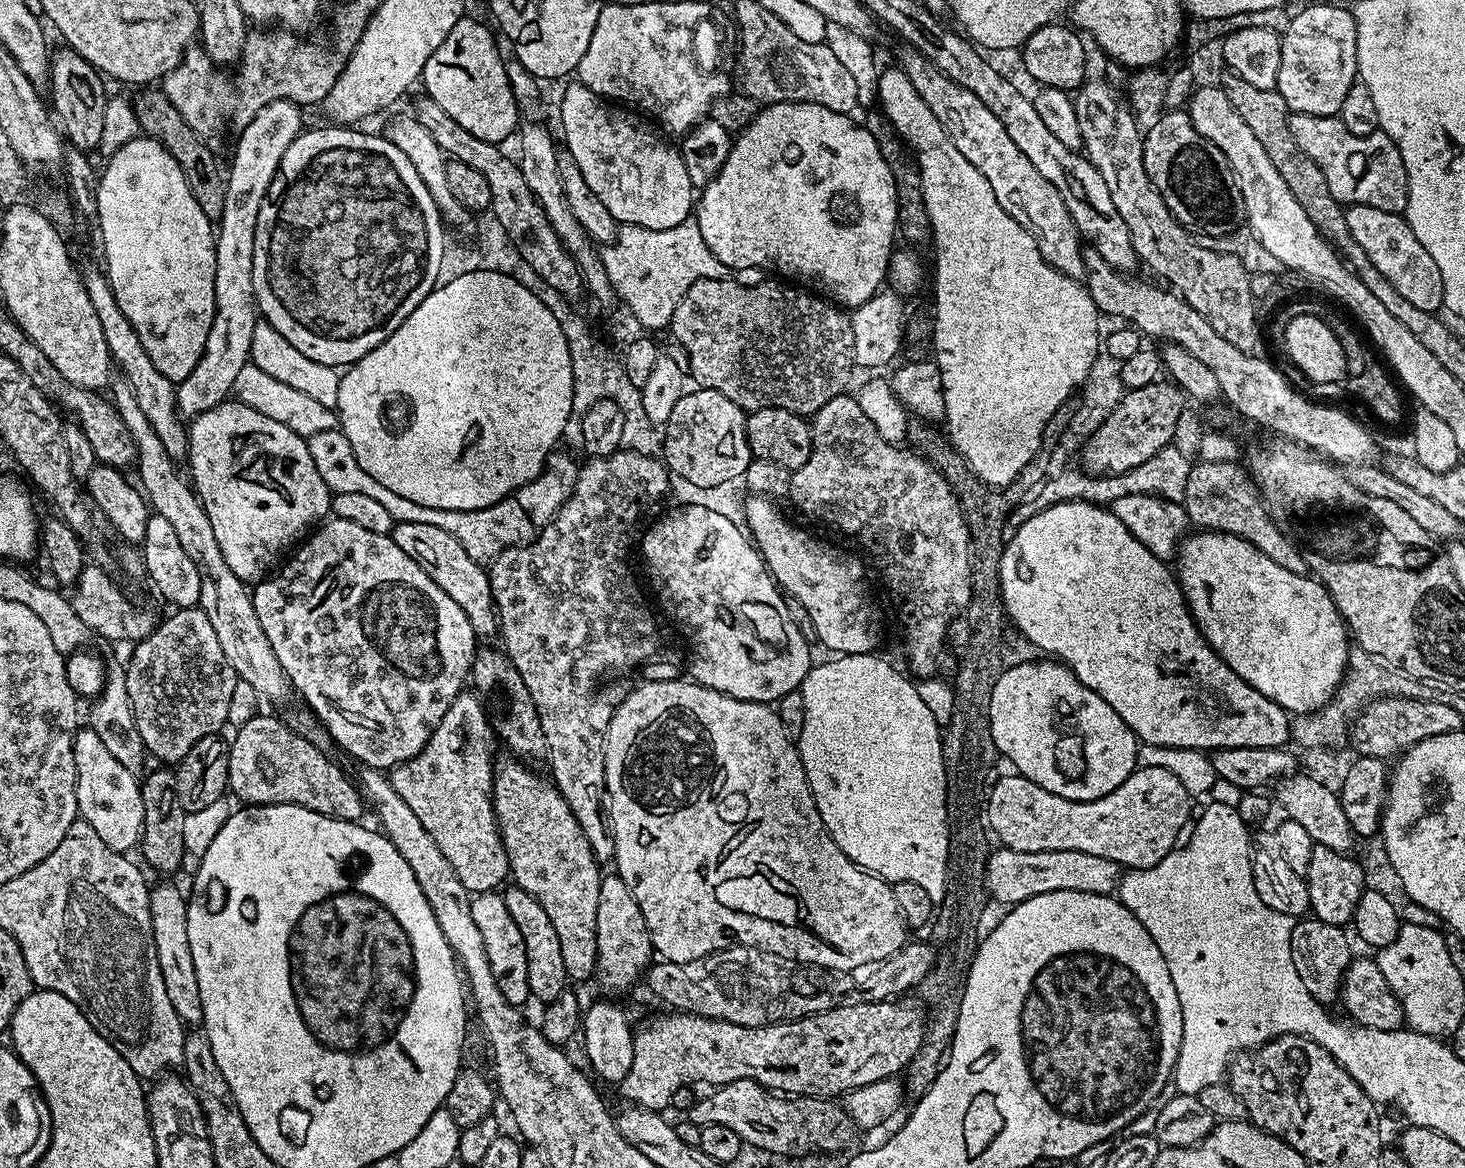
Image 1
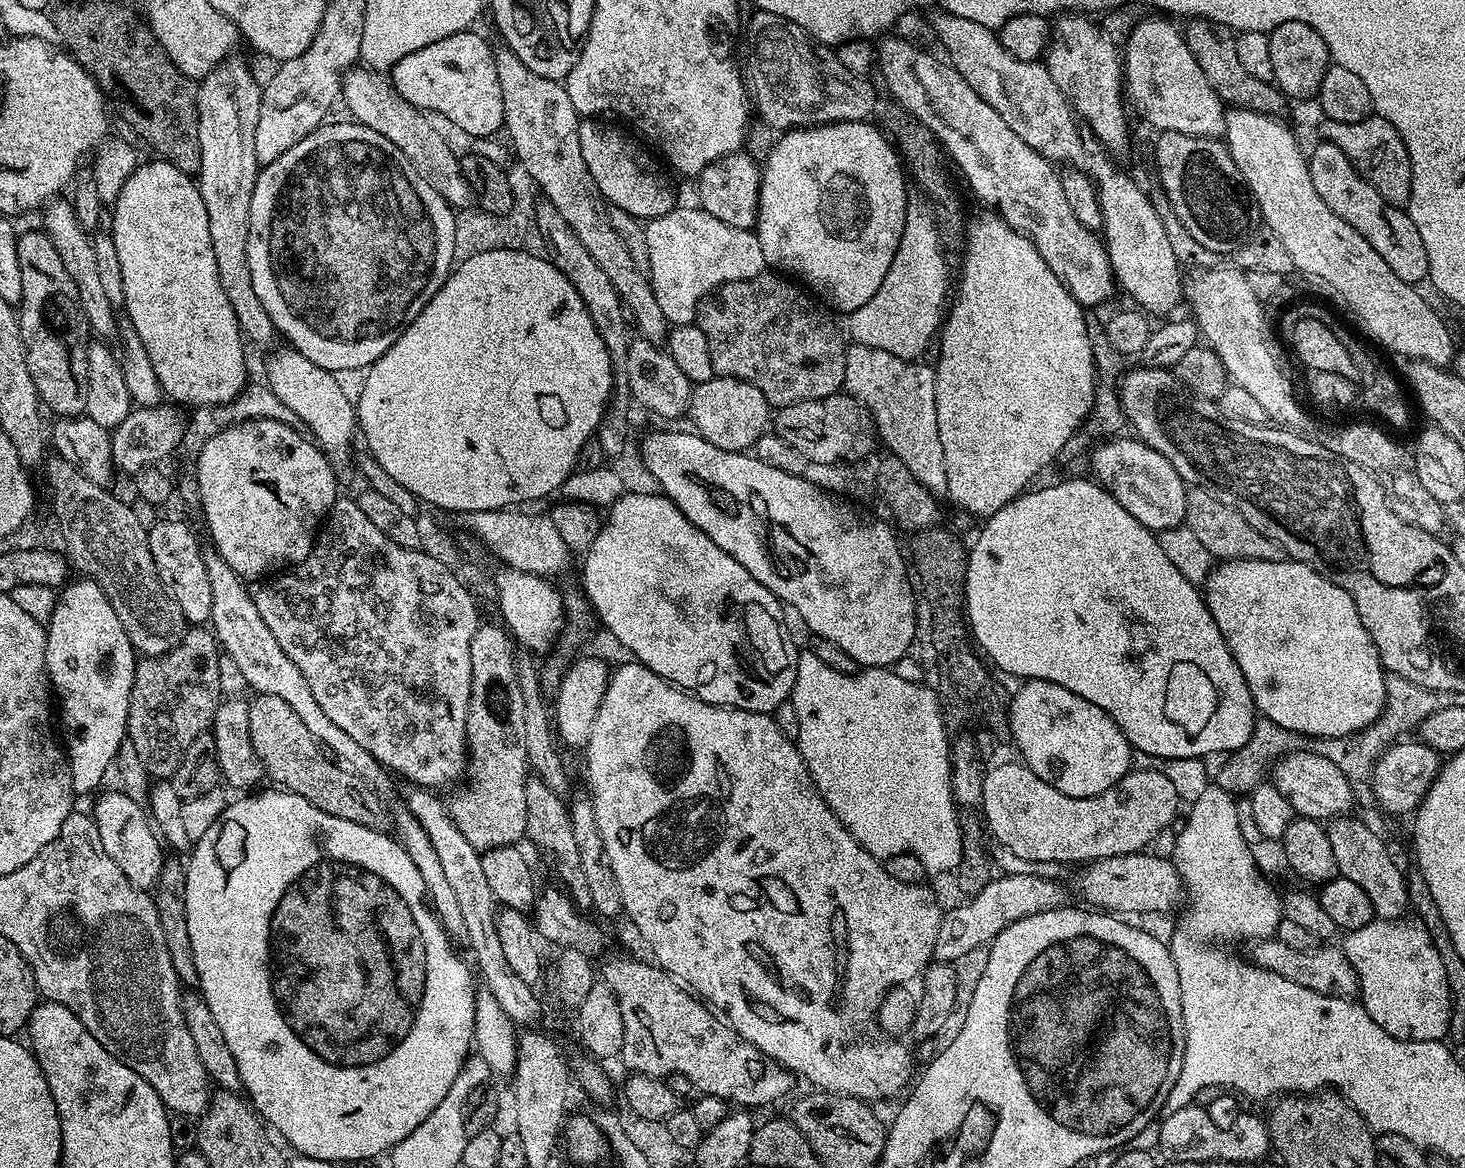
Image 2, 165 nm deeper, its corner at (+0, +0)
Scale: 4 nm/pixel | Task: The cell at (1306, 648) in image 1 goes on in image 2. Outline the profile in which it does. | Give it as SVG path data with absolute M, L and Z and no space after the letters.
M1291 558L1274 562L1226 560L1213 567L1202 585L1202 595L1214 622L1218 622L1218 630L1222 630L1222 638L1226 638L1226 646L1230 646L1230 654L1238 662L1238 670L1242 670L1242 678L1246 678L1246 686L1250 686L1252 701L1256 703L1256 711L1263 719L1278 722L1278 726L1286 726L1286 730L1300 732L1303 736L1353 736L1380 717L1386 698L1384 664L1366 626L1362 626L1362 618L1358 614L1358 606L1354 606L1354 598L1350 598L1350 594L1342 590L1342 586L1330 582L1330 578L1326 578L1309 564L1299 564Z

